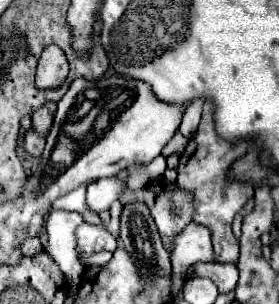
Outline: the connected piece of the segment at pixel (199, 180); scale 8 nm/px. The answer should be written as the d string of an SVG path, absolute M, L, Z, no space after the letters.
M204 112L202 120L200 120L198 134L196 134L194 140L188 142L184 154L180 156L180 164L176 168L176 172L178 172L176 186L180 190L190 192L192 200L194 200L194 218L192 218L192 222L206 226L212 232L214 262L230 262L230 264L238 262L240 246L238 246L236 236L232 234L232 222L234 222L234 216L244 208L244 204L254 196L254 188L252 188L252 184L232 182L232 180L226 178L226 174L228 174L228 166L238 156L246 154L246 150L250 146L252 146L252 142L248 142L248 140L238 142L238 144L230 144L230 142L222 140L214 130L212 112Z

